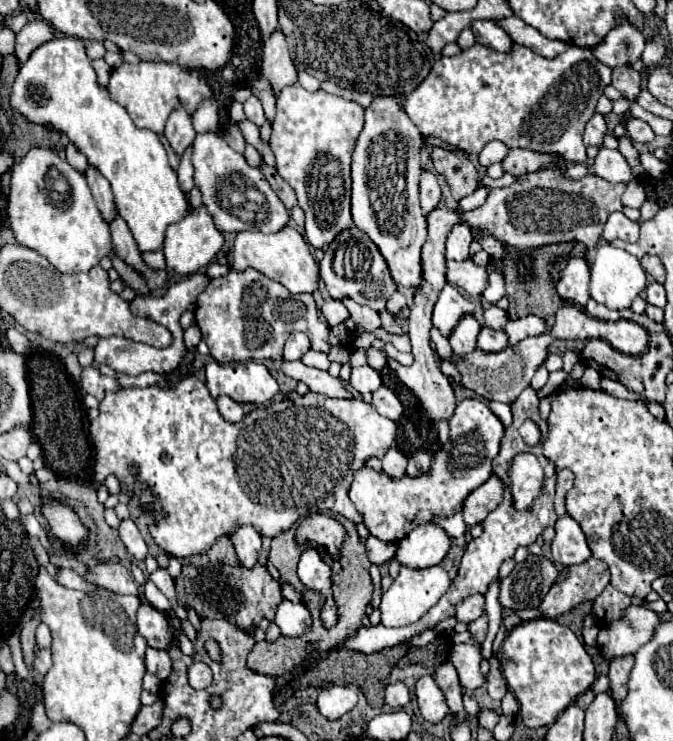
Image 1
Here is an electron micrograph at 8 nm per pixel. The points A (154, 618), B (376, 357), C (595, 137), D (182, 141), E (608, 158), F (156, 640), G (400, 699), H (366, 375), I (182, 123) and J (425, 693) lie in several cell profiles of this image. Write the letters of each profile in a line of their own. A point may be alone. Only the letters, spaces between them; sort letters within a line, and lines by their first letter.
A F
B
C
D I
E
G
H
J

